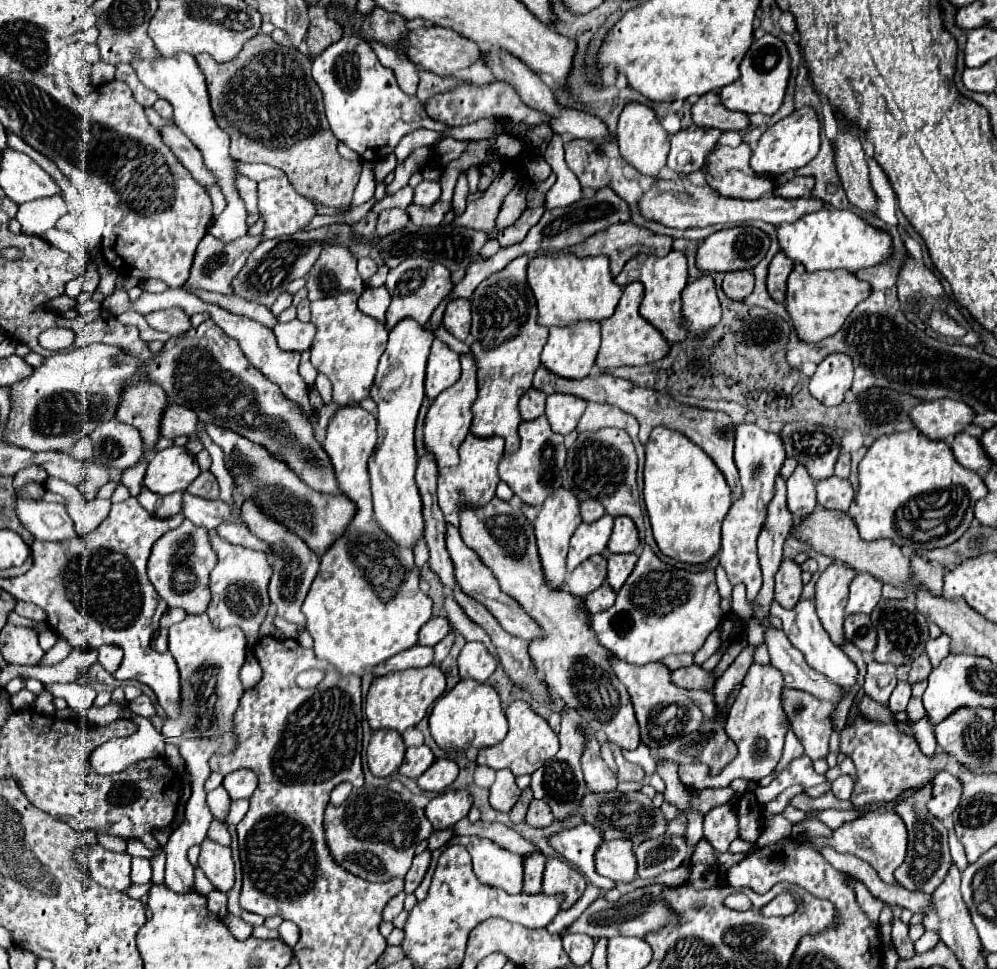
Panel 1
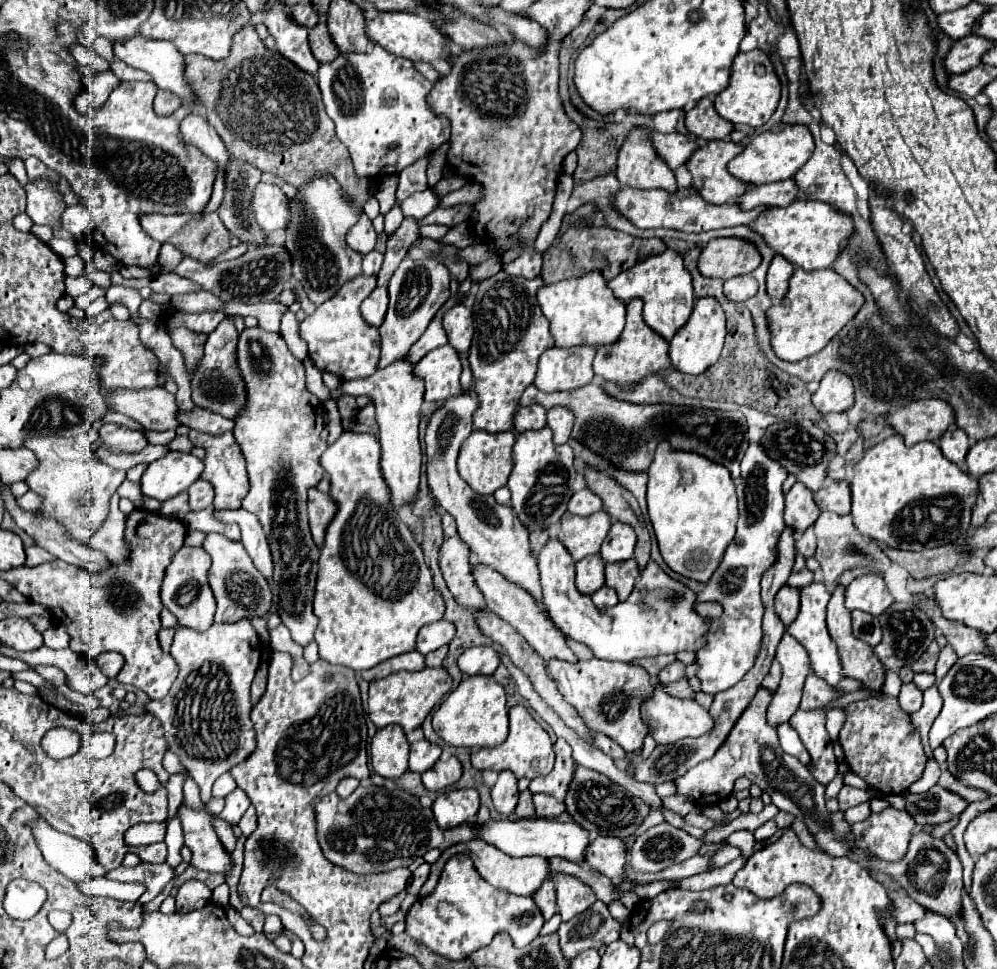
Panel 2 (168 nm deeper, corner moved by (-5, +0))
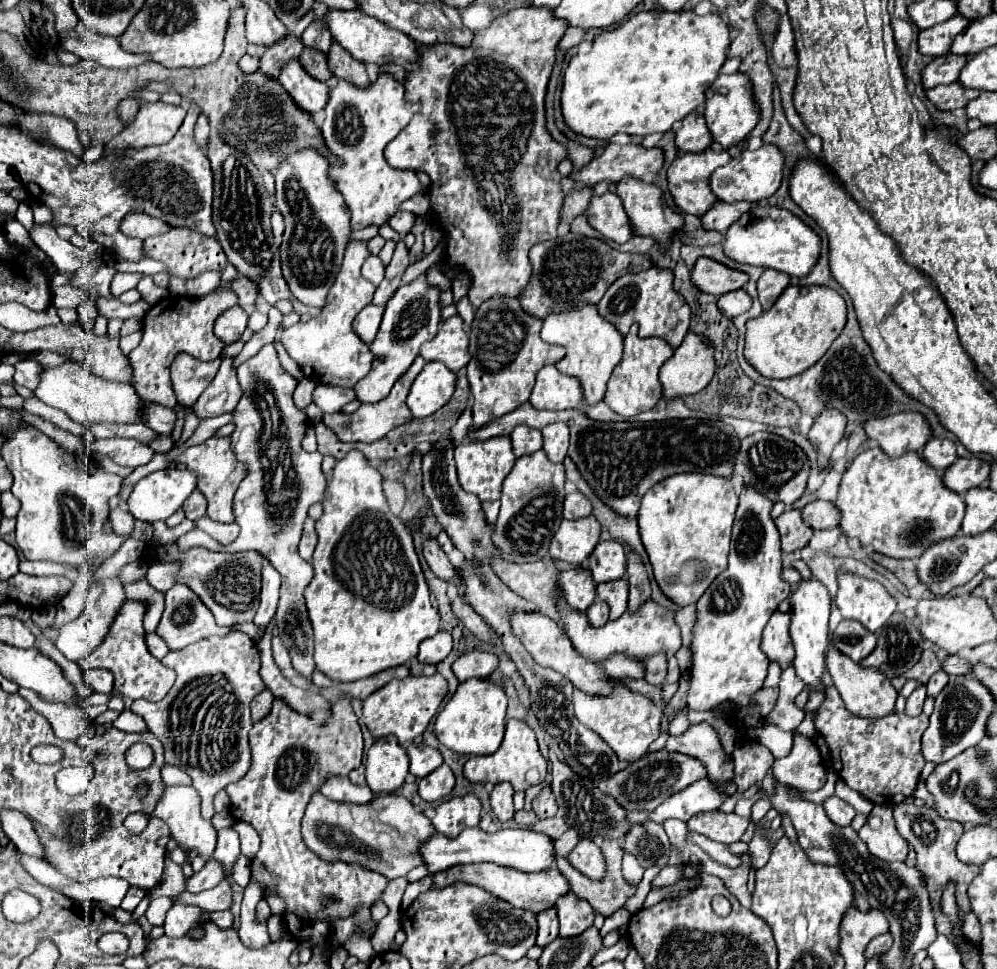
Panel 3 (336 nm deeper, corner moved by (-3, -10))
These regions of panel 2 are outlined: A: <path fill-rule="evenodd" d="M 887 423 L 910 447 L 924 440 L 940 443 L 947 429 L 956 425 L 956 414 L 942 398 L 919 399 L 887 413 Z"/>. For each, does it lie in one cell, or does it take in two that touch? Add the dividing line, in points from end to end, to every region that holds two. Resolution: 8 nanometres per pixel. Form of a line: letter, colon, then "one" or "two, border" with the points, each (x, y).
A: one

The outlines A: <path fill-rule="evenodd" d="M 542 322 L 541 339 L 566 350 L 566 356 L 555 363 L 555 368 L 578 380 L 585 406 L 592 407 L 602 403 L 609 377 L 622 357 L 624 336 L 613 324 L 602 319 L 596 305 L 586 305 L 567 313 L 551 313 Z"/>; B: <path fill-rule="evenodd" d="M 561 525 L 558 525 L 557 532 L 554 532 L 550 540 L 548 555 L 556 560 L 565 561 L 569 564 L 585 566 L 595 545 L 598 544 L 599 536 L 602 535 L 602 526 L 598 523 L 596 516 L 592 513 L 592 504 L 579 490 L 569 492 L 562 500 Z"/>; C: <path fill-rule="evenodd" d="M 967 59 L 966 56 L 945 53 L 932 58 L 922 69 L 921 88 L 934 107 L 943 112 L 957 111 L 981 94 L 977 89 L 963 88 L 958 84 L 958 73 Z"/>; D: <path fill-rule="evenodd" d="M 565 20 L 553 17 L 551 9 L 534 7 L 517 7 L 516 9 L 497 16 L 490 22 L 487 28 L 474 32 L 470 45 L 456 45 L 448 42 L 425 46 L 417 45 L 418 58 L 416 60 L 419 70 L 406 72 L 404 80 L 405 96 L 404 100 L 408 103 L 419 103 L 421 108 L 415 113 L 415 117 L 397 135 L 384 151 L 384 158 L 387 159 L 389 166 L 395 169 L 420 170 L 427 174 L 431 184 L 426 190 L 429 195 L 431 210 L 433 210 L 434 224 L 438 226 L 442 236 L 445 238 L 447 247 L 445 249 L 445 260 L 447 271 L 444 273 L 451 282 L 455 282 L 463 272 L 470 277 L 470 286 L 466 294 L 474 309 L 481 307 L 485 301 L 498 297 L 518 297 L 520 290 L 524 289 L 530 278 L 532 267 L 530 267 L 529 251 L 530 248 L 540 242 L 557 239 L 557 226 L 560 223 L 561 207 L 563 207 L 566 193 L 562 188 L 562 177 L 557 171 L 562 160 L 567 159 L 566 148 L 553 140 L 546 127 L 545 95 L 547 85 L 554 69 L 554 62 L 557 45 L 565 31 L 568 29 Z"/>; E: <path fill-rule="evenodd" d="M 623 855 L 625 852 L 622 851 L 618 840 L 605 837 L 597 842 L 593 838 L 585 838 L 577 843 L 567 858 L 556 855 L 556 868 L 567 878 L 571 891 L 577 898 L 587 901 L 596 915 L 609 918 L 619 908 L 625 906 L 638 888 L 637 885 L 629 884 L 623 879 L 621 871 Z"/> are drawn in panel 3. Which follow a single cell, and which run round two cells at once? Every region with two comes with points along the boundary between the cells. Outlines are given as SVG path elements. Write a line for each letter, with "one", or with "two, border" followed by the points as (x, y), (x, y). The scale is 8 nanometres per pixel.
A: one
B: two, border (591, 513), (574, 519), (564, 519)
C: two, border (957, 82), (935, 85), (924, 91)
D: one
E: two, border (599, 842), (605, 864), (604, 874), (598, 879), (589, 878), (565, 859)

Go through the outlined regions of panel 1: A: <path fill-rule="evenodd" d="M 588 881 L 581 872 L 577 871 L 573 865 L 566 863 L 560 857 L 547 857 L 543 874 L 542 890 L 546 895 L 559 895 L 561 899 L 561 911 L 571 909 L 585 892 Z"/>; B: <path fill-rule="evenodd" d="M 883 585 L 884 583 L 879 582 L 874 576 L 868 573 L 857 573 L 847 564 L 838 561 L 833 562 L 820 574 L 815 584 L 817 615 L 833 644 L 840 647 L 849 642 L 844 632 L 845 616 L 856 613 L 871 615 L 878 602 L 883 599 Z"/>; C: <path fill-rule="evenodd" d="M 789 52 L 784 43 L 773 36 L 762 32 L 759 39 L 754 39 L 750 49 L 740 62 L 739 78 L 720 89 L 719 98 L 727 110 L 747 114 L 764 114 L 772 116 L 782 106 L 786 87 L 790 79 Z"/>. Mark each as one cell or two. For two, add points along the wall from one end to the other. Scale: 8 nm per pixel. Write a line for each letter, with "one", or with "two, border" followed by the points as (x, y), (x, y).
A: one
B: two, border (856, 572), (847, 585), (844, 605), (846, 615)
C: one

